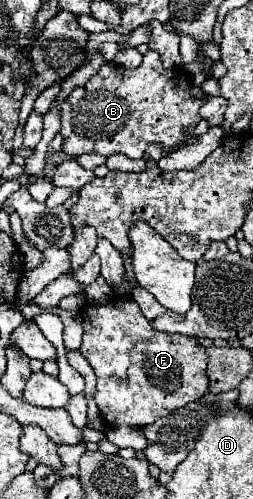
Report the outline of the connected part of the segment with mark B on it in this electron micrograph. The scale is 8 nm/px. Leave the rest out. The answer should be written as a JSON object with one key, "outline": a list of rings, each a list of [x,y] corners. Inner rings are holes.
{"outline":[[[149,51],[137,69],[125,69],[107,61],[81,87],[75,87],[61,105],[61,135],[63,153],[79,157],[83,153],[99,153],[109,157],[123,153],[131,159],[141,159],[147,147],[157,143],[161,147],[175,147],[185,133],[199,121],[199,107],[207,95],[195,97],[193,83],[177,69],[165,69],[159,53]]]}

